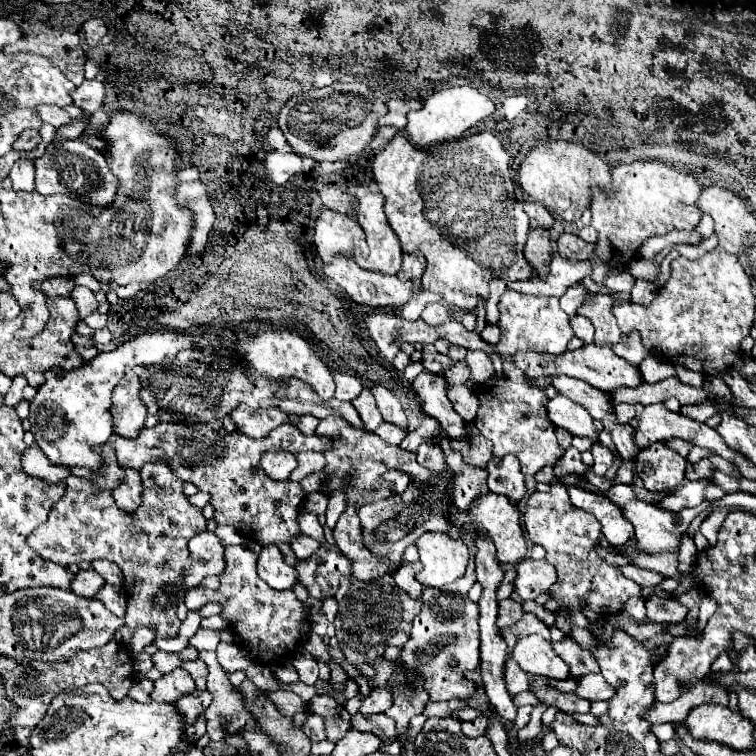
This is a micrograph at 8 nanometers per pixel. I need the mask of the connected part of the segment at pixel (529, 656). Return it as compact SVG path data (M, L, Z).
M525 636L513 648L513 660L521 666L523 672L535 676L551 676L551 678L567 678L567 664L555 654L551 644L541 636Z

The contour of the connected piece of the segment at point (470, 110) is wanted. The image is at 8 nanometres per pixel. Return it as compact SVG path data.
M457 86L457 88L435 92L433 96L429 96L425 100L425 106L421 110L409 112L405 130L407 130L413 144L427 148L431 144L437 144L437 142L443 142L443 140L461 138L461 134L465 130L469 130L471 126L475 126L483 118L491 116L493 112L495 112L495 104L485 94L481 94L473 86Z

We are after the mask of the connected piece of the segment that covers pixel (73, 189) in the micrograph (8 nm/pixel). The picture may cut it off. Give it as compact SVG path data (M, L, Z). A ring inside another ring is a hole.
M67 140L67 142L51 142L47 146L47 152L35 160L35 188L39 194L67 194L71 198L77 198L83 204L97 206L97 208L109 208L115 200L119 180L109 170L107 160L101 152L93 150L83 140Z

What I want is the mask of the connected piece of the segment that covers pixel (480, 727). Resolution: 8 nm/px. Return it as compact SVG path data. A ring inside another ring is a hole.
M479 716L475 720L469 720L469 722L463 722L461 724L461 730L465 736L469 738L477 738L477 736L483 736L487 732L487 718L485 716Z

